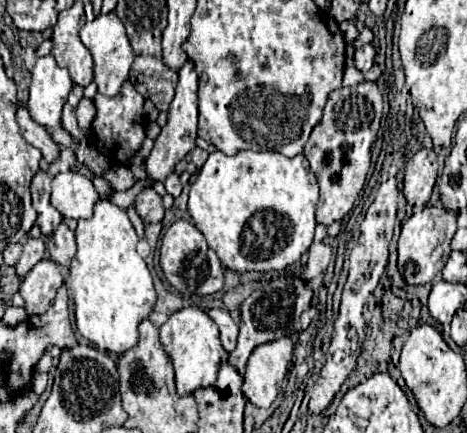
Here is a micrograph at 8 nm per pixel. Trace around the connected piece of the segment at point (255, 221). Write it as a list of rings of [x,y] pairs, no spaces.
[[[216,151],[208,157],[200,169],[200,177],[192,183],[187,210],[194,225],[206,237],[210,249],[216,251],[218,259],[238,273],[244,271],[270,271],[286,269],[296,263],[302,253],[308,251],[316,227],[316,205],[318,205],[318,181],[314,173],[304,165],[306,157],[296,155],[292,159],[274,151],[242,151],[234,157]]]

